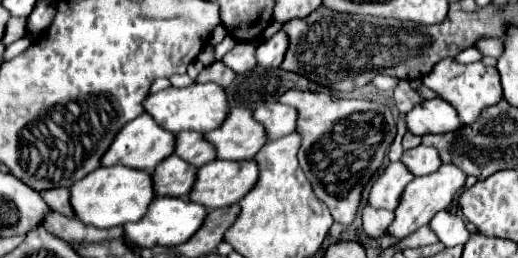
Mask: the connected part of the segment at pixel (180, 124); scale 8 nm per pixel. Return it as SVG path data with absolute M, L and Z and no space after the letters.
M192 83L184 89L168 87L156 95L150 95L144 101L144 109L146 109L146 113L150 113L156 119L156 123L160 123L160 127L164 127L172 133L180 133L180 131L208 133L208 131L220 127L220 123L224 123L224 119L228 117L230 105L228 105L224 87L220 87L216 83Z

